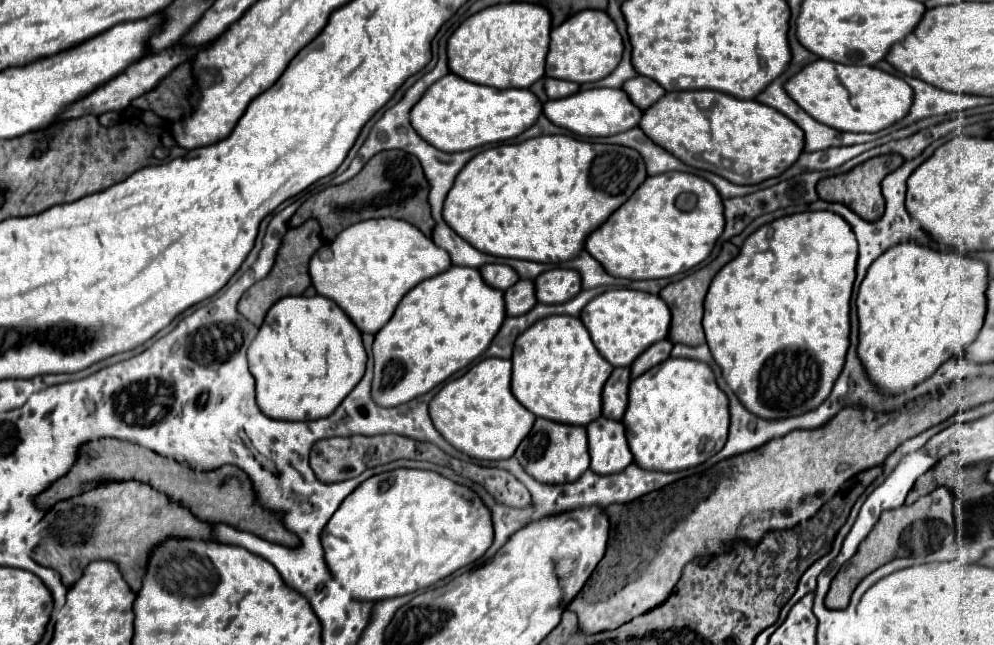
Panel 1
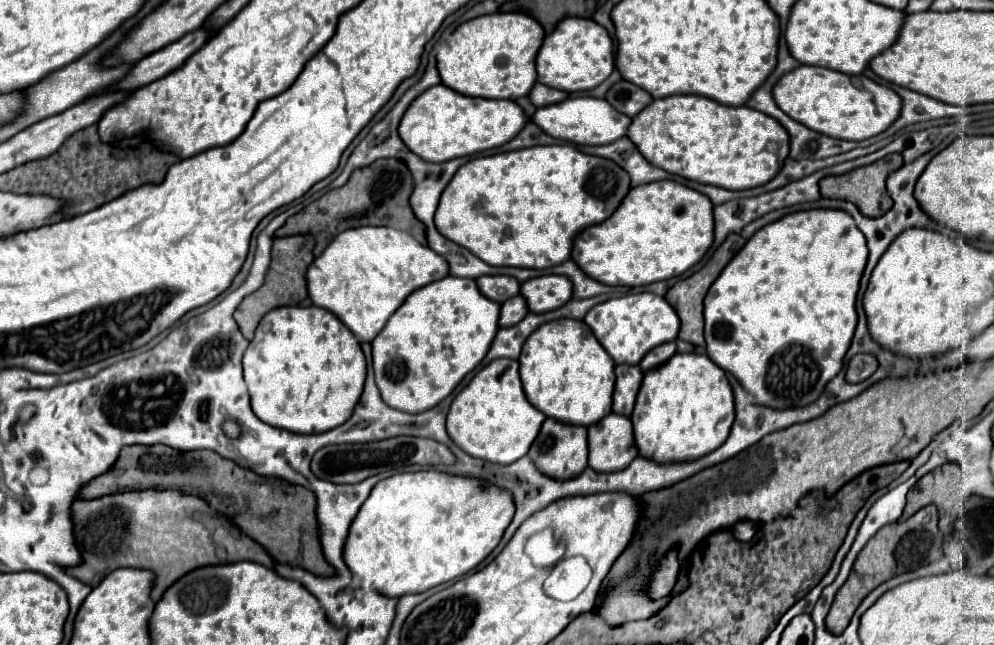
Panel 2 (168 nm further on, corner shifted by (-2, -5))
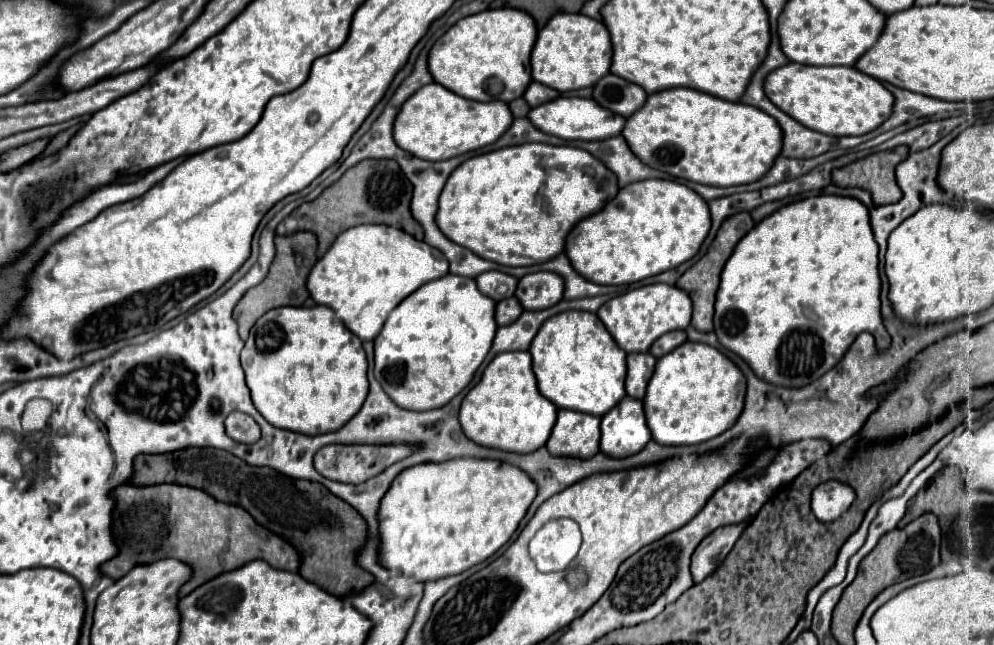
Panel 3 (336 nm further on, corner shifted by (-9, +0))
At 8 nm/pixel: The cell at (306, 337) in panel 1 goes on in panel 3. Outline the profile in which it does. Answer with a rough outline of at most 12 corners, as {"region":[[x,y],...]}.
{"region":[[324,305],[254,323],[242,369],[262,417],[340,429],[368,395],[362,341]]}

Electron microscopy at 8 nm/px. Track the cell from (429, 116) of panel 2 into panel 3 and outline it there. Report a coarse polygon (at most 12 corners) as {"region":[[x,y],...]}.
{"region":[[440,83],[400,109],[394,139],[444,161],[498,141],[514,115]]}

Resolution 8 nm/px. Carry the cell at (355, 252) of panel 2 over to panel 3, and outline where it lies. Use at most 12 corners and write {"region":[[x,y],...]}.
{"region":[[388,225],[336,237],[308,291],[362,341],[448,273],[436,247]]}

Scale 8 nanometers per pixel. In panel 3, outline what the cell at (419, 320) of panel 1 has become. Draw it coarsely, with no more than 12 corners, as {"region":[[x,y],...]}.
{"region":[[448,273],[374,341],[404,409],[446,405],[498,329],[496,301]]}

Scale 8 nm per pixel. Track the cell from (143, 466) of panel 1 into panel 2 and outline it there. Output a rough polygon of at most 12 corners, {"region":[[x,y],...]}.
{"region":[[125,446],[81,488],[191,490],[285,566],[335,576],[315,494],[211,450]]}

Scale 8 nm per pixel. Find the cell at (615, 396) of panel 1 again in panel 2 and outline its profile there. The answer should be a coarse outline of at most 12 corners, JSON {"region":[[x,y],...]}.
{"region":[[615,366],[613,412],[631,416],[643,380],[639,366]]}

